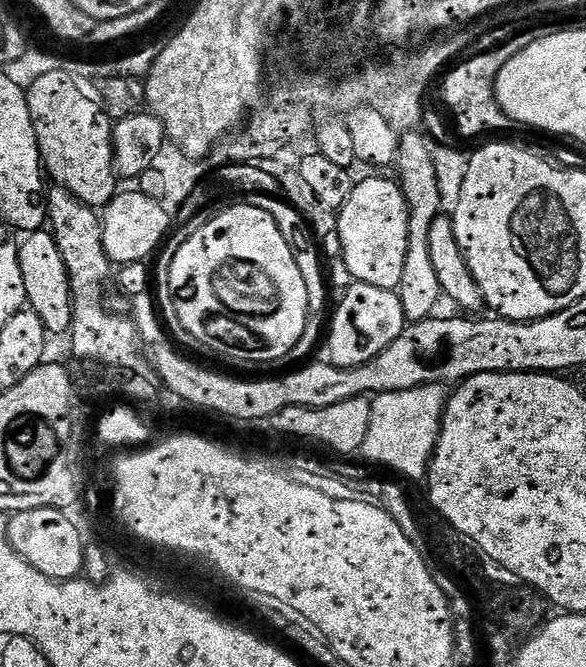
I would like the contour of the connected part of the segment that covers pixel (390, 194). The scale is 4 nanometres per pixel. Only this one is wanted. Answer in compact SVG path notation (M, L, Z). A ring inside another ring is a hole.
M395 179L364 180L353 187L338 209L335 231L340 232L340 248L344 251L344 264L353 281L379 288L399 289L402 282L402 266L406 266L406 246L408 245L408 204L404 200L404 190Z

